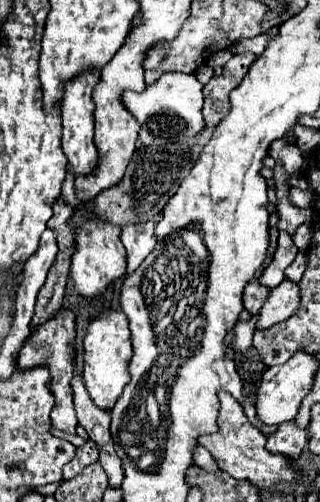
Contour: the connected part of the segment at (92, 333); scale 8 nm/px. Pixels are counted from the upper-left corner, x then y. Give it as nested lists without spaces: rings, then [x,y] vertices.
[[[106,310],[98,318],[92,320],[86,328],[86,338],[84,338],[84,386],[102,410],[110,410],[118,396],[122,394],[124,386],[130,382],[128,374],[128,364],[132,358],[132,340],[130,340],[130,328],[128,328],[128,318],[122,310]]]

